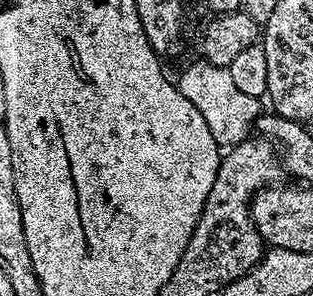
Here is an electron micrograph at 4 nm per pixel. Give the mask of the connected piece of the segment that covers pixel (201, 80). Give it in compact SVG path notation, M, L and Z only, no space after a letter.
M195 59L179 77L176 77L176 84L180 95L184 95L184 99L188 99L192 107L196 107L196 111L200 111L204 123L208 123L208 132L211 133L212 139L216 139L219 147L233 147L247 140L264 109L259 98L244 95L244 91L236 87L229 68L216 67L201 59Z

